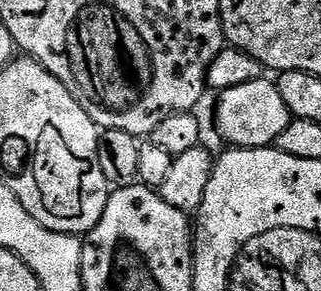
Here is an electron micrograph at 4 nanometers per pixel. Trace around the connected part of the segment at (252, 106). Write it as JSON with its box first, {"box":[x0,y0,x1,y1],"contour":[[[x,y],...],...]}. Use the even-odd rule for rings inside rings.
{"box":[217,78,291,148],"contour":[[[262,78],[255,82],[243,82],[243,86],[231,86],[220,93],[217,99],[217,132],[226,140],[226,145],[238,148],[268,148],[276,145],[279,134],[287,130],[291,119],[287,110],[287,102],[283,102],[276,83],[272,79]]]}

